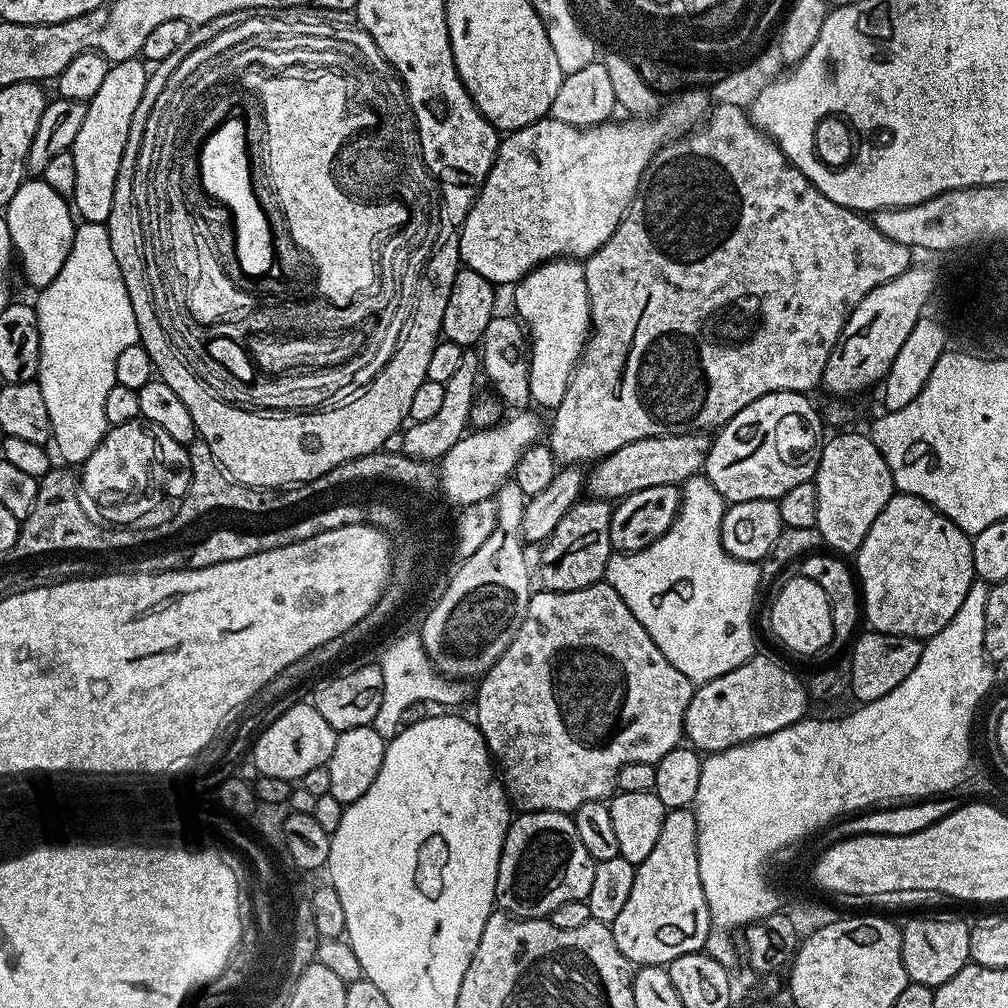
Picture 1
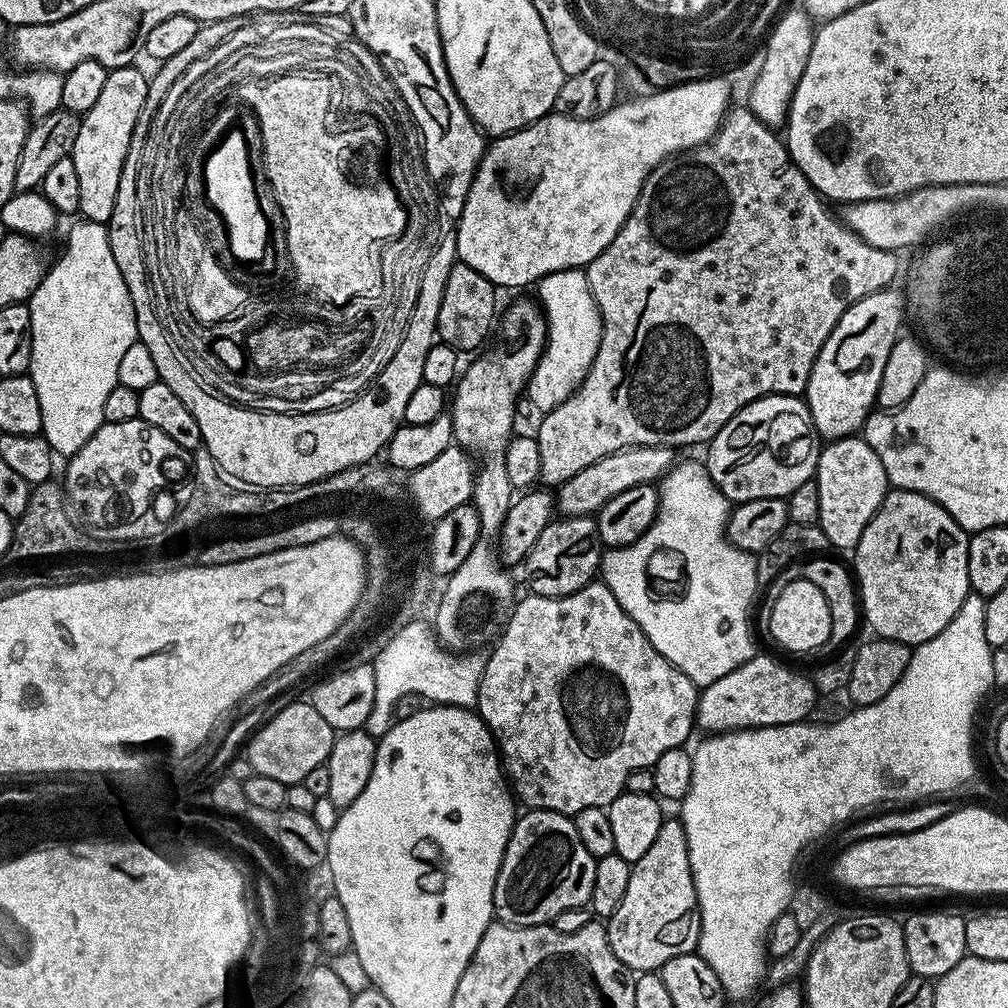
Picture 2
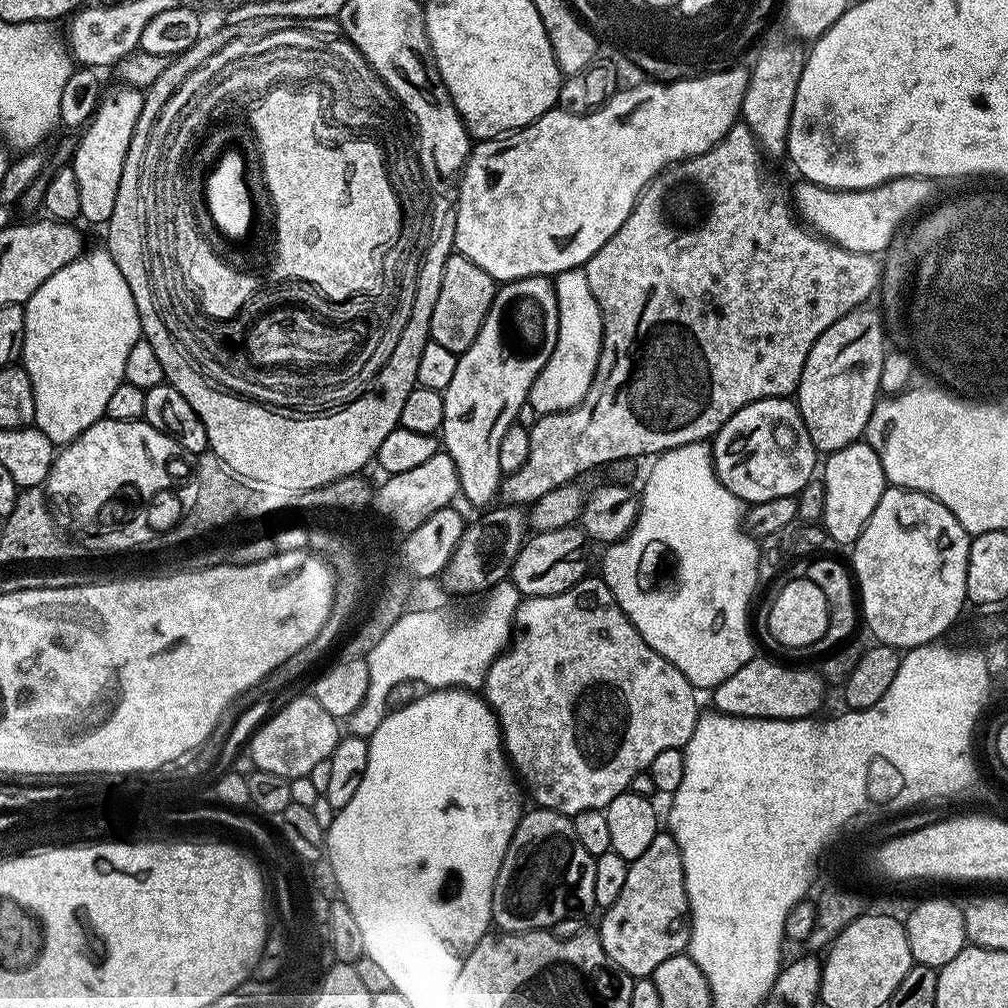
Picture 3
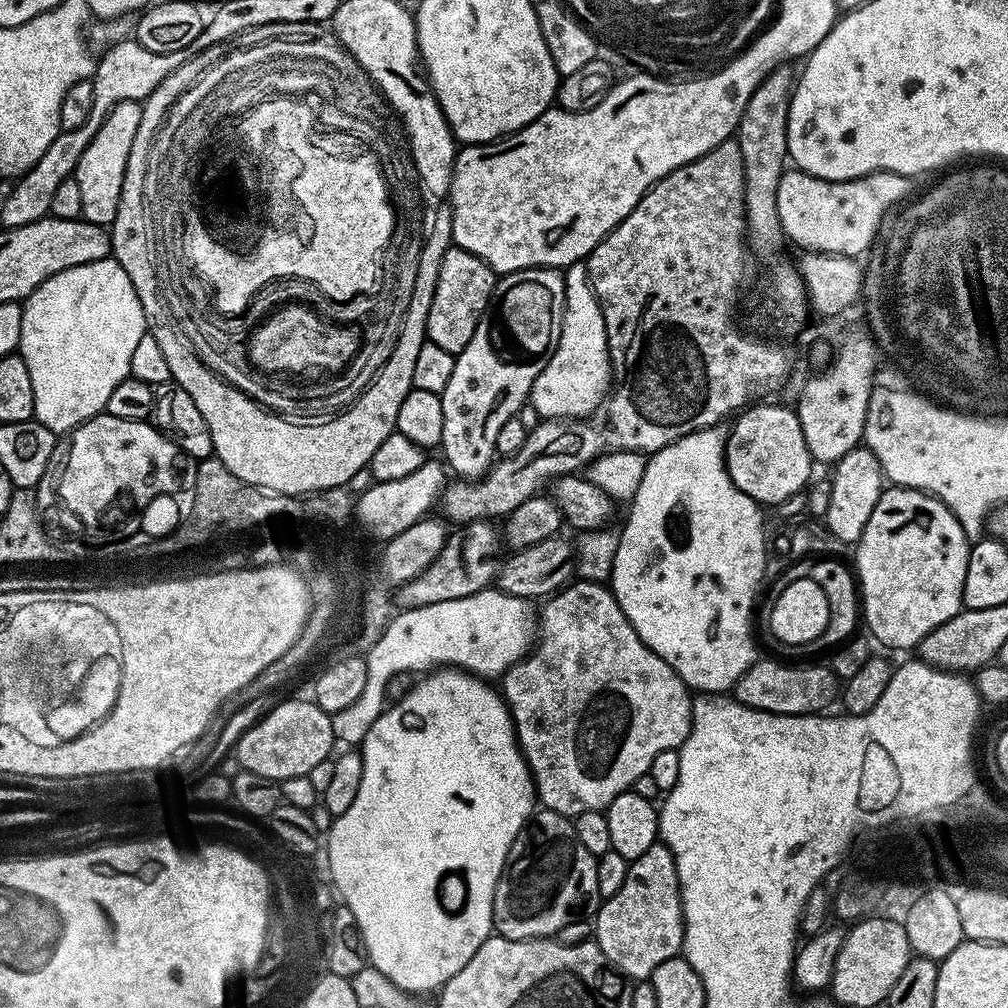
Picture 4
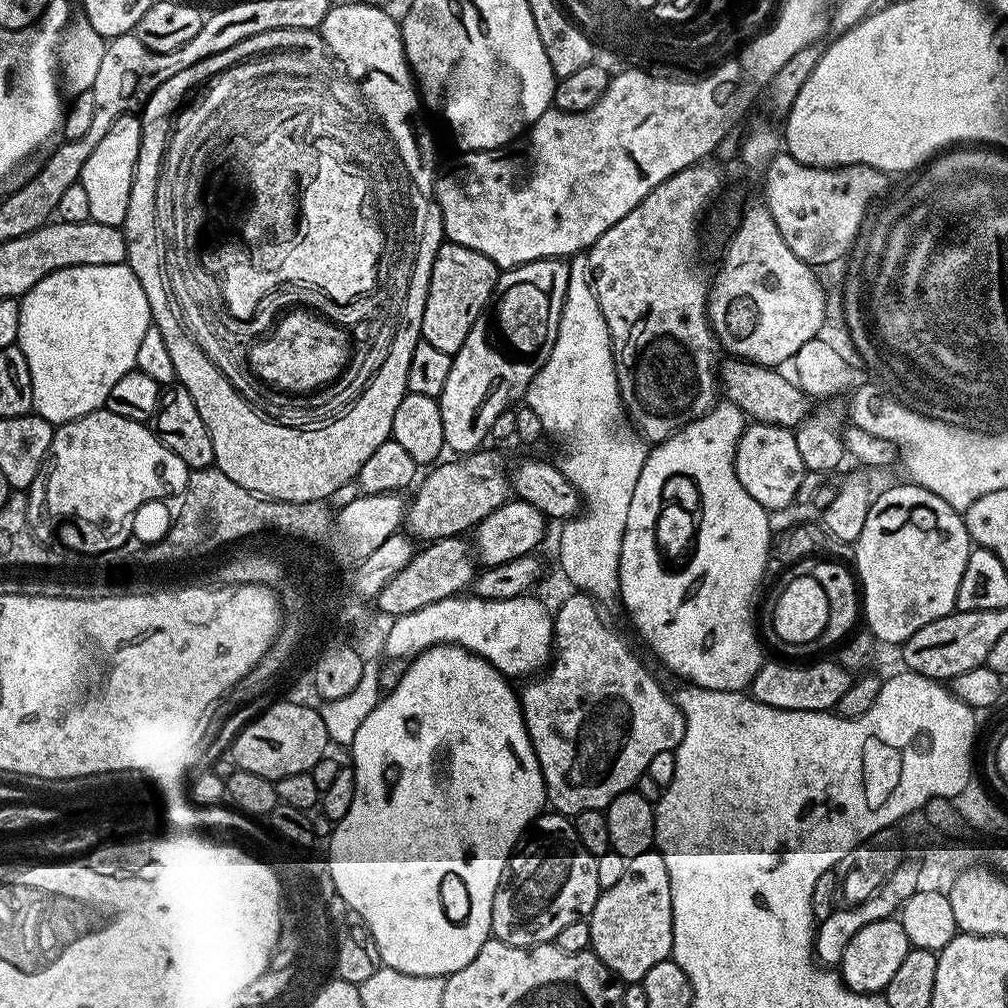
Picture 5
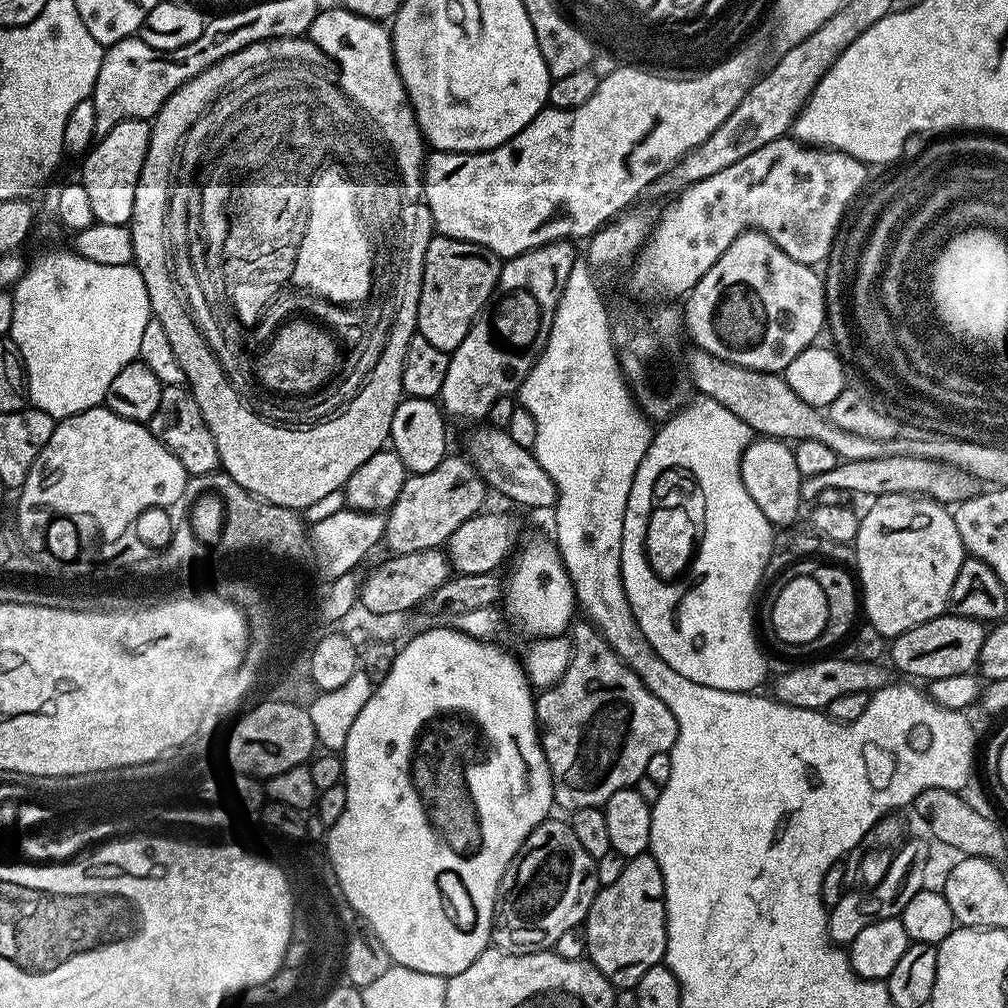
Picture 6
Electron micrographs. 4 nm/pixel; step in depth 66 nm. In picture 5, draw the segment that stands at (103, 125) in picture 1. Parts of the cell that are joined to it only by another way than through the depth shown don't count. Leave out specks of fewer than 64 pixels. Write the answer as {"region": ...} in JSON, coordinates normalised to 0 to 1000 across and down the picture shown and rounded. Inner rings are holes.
{"region":[[[138,114],[119,115],[109,130],[101,136],[101,141],[93,145],[89,157],[79,170],[77,182],[85,188],[89,199],[89,218],[101,220],[101,224],[120,225],[125,216],[125,204],[129,204],[129,188],[133,181],[133,165],[137,161],[137,147],[141,145],[143,120]]]}

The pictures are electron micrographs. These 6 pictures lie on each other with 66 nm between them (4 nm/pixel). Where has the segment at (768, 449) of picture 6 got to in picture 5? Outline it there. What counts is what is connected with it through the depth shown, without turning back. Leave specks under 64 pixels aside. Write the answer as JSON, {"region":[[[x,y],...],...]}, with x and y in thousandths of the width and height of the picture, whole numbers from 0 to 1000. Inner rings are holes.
{"region":[[[746,419],[739,424],[730,443],[730,469],[732,478],[759,506],[778,504],[789,497],[793,479],[799,470],[798,459],[792,451],[790,430],[771,421]]]}

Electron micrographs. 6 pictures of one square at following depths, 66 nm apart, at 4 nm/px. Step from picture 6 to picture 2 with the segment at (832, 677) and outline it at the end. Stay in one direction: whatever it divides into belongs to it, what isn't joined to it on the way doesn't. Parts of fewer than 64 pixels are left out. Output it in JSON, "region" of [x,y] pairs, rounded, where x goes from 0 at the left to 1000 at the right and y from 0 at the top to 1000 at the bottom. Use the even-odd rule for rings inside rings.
{"region":[[[747,649],[740,658],[732,661],[732,665],[728,665],[724,669],[718,670],[717,673],[712,673],[712,677],[704,677],[697,680],[696,686],[693,688],[690,696],[690,717],[696,723],[699,722],[699,727],[713,728],[716,726],[732,726],[735,722],[759,722],[760,720],[776,720],[777,718],[792,718],[803,713],[802,710],[806,706],[806,701],[810,698],[812,688],[810,683],[806,680],[805,674],[801,670],[798,671],[794,667],[789,667],[786,663],[781,663],[774,655],[769,655],[766,651],[754,651],[754,649]]]}

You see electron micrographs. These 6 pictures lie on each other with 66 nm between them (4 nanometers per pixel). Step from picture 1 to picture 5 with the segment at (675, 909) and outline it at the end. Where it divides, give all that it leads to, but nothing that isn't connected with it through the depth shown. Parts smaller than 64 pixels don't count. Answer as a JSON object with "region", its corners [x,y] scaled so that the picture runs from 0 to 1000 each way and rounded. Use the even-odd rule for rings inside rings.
{"region":[[[654,843],[633,847],[633,851],[622,853],[621,864],[611,878],[598,882],[589,899],[586,909],[582,910],[585,919],[586,943],[590,944],[616,974],[635,974],[645,958],[664,951],[667,947],[667,892],[665,891],[665,867],[661,867],[659,848]]]}

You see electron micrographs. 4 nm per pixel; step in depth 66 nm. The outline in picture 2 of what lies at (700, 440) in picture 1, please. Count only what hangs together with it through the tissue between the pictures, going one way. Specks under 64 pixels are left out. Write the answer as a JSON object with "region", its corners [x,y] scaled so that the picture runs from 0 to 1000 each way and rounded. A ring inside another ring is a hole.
{"region":[[[633,442],[601,450],[601,454],[593,454],[593,458],[581,462],[581,466],[569,470],[569,474],[555,481],[550,492],[551,503],[557,513],[587,512],[594,509],[595,504],[605,498],[605,494],[613,494],[617,486],[658,476],[672,456],[672,449],[658,442]]]}

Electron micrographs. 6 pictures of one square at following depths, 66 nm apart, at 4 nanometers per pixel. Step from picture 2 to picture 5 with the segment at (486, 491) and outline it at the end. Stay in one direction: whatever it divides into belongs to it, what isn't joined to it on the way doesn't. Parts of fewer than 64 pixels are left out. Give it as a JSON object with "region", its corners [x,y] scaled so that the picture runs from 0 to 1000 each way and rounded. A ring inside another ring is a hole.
{"region":[[[553,256],[522,260],[495,271],[488,294],[470,319],[462,337],[457,339],[457,345],[449,352],[442,383],[435,394],[438,407],[440,439],[452,447],[449,449],[467,450],[473,447],[479,441],[476,439],[485,436],[492,416],[505,408],[515,393],[517,396],[523,390],[526,379],[546,355],[546,347],[550,347],[550,339],[554,335],[556,313],[563,287],[564,265],[563,257]]]}

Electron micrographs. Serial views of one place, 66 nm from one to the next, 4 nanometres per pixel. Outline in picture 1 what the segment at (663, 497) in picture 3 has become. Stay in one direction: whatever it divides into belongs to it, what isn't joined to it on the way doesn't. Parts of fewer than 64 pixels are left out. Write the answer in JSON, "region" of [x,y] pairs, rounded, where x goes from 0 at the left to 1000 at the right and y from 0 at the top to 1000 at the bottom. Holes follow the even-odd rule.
{"region":[[[701,471],[687,472],[675,484],[675,509],[671,511],[671,517],[667,519],[665,526],[661,526],[661,530],[657,530],[657,534],[653,534],[637,546],[608,550],[603,556],[601,577],[605,581],[609,581],[609,585],[613,585],[617,597],[621,597],[621,601],[625,601],[629,613],[633,613],[633,617],[637,617],[641,629],[645,629],[645,633],[649,633],[649,641],[653,641],[653,645],[657,645],[657,649],[661,649],[661,657],[665,657],[665,661],[669,661],[669,665],[677,665],[677,669],[681,669],[681,673],[685,673],[688,680],[690,681],[704,677],[716,669],[724,669],[724,665],[728,665],[745,655],[751,646],[750,635],[746,632],[746,602],[750,599],[750,586],[756,582],[754,561],[744,557],[734,557],[722,550],[717,544],[714,523],[719,505],[720,498],[716,494],[716,490],[712,490],[712,486],[708,486]]]}

